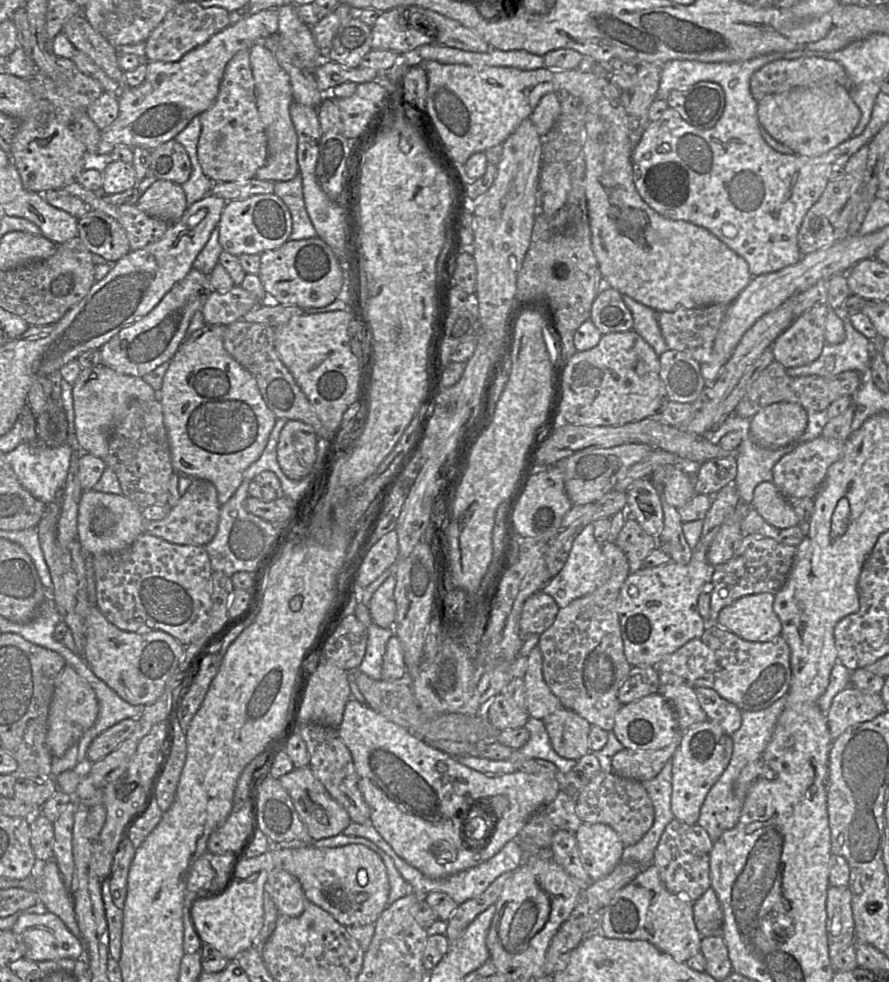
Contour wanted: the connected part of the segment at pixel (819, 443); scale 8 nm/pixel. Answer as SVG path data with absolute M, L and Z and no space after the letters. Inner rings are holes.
M821 435L813 440L799 444L773 466L772 483L790 503L802 498L814 499L828 468L842 456L844 444L845 442L825 439Z

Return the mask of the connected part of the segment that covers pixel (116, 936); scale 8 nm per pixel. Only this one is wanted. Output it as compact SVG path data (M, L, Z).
M105 878L102 881L102 898L104 902L105 915L108 926L108 951L109 955L119 962L121 958L121 939L122 939L122 927L123 927L123 911L118 908L112 899L110 891L110 880Z

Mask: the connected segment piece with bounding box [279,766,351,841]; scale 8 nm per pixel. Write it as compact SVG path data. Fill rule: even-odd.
M309 766L294 768L281 776L279 781L289 794L313 841L336 836L350 824L351 819L347 811L329 794L324 785L313 775Z

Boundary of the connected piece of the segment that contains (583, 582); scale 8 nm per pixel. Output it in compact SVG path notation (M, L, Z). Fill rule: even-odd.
M591 523L574 540L562 569L550 579L541 591L550 595L559 608L564 608L573 600L594 592L608 577L609 567L602 554L602 546L595 540L594 525Z

